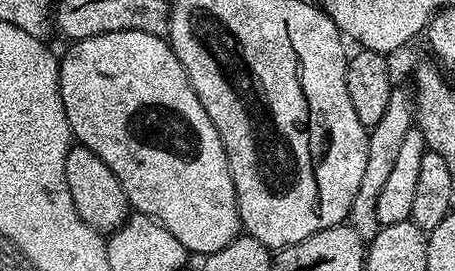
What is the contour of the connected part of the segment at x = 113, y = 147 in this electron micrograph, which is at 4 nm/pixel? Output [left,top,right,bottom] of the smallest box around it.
[59,31,242,255]

